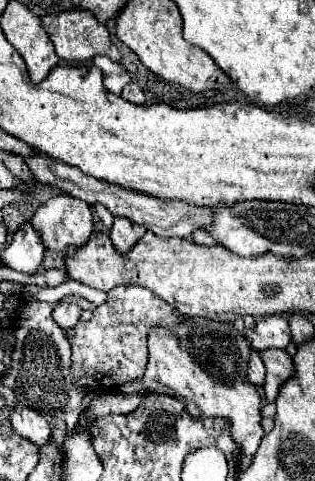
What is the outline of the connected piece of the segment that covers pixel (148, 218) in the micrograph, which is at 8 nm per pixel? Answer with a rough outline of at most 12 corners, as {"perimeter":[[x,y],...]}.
{"perimeter":[[45,154],[37,182],[103,204],[157,236],[191,238],[211,210],[127,192]]}

